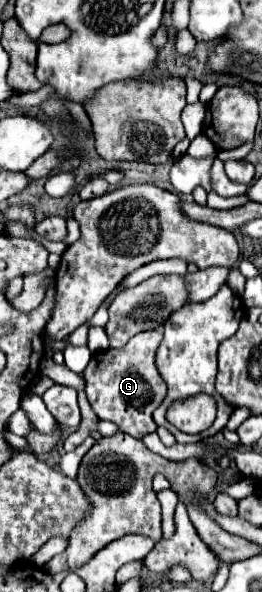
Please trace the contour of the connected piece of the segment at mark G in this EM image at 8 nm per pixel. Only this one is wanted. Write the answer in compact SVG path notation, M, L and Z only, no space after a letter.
M162 329L138 333L122 349L94 353L84 371L86 395L96 415L104 421L116 423L124 433L136 435L138 439L142 439L146 433L156 431L158 425L154 423L152 413L164 401L168 391L156 369L158 343L162 343Z

